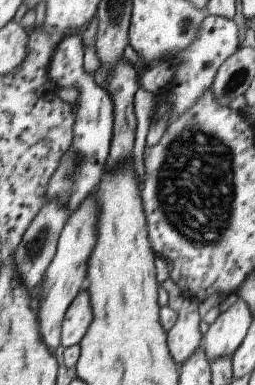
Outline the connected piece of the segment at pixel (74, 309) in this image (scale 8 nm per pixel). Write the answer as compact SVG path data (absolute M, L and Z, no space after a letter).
M82 287L64 312L59 341L59 344L64 348L77 344L92 321L92 309L90 309L90 301L86 295L88 293Z

